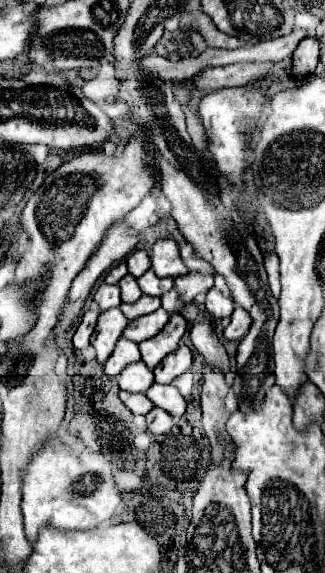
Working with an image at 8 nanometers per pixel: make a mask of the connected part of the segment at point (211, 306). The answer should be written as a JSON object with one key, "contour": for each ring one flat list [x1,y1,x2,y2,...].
{"contour":[[210,289,208,295,206,295,206,315,214,317,214,319,224,319,224,317,230,317,232,315,232,309,234,309,234,303,230,297,224,297,220,291,216,289]]}

